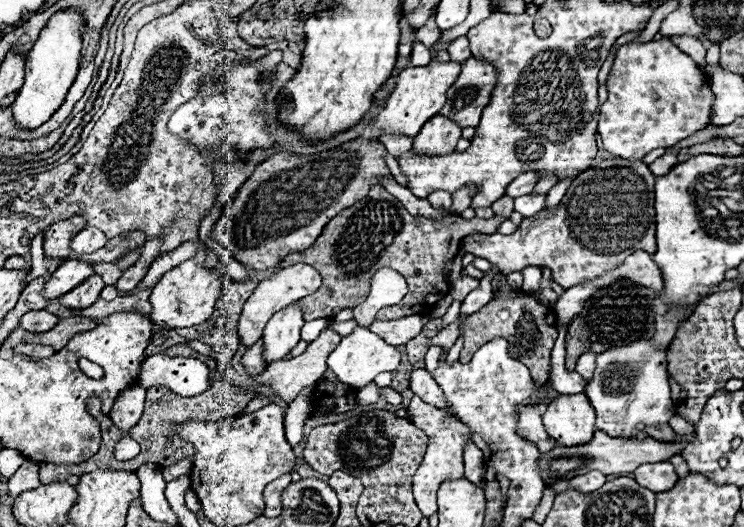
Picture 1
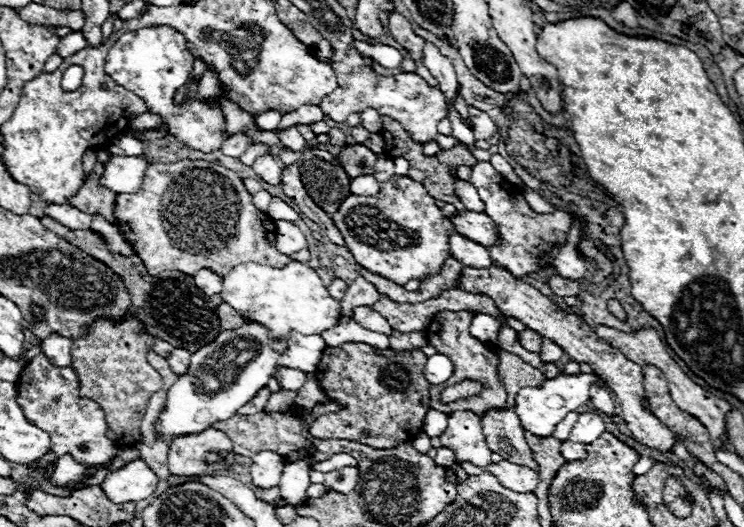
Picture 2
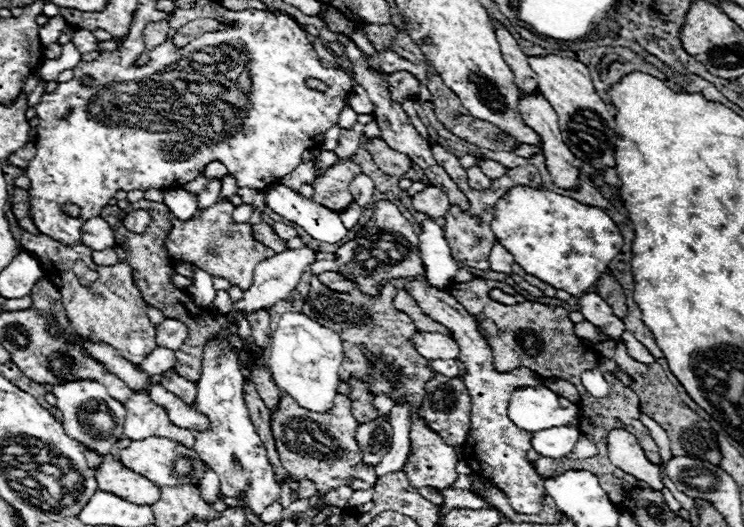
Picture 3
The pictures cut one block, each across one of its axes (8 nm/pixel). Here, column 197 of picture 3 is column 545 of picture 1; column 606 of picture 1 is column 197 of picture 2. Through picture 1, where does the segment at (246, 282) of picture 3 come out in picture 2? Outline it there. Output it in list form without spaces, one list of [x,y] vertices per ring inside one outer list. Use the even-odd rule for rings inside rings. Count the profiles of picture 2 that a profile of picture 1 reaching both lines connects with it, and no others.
[[[204,160],[150,164],[144,182],[136,194],[116,196],[114,218],[122,230],[130,230],[122,232],[124,238],[134,246],[134,252],[146,264],[146,270],[154,276],[166,270],[178,270],[194,276],[194,272],[198,272],[200,268],[214,268],[214,272],[226,276],[234,266],[246,262],[274,264],[276,268],[282,268],[282,264],[290,262],[286,254],[274,248],[276,226],[272,224],[272,218],[254,208],[252,194],[246,192],[238,174],[220,164]]]

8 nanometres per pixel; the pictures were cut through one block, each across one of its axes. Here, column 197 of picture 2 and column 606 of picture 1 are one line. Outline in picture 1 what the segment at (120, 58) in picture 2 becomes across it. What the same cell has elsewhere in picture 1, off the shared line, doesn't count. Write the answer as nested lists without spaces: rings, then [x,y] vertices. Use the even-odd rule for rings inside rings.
[[[662,36],[660,40],[648,40],[642,44],[628,42],[618,46],[608,74],[606,90],[608,90],[608,100],[600,110],[598,134],[602,136],[602,144],[610,154],[630,162],[642,160],[648,152],[656,148],[668,148],[684,138],[690,138],[692,134],[700,132],[710,124],[714,92],[708,84],[708,78],[704,70],[686,52],[674,46],[668,36]]]

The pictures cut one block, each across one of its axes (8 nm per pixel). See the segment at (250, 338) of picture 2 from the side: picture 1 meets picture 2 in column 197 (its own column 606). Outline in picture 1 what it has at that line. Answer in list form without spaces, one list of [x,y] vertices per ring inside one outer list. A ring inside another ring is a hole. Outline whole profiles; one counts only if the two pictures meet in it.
[[[646,340],[598,354],[594,378],[586,384],[586,394],[596,408],[596,428],[616,438],[636,438],[638,422],[646,426],[668,424],[676,408],[670,400],[666,366],[666,350],[648,350]]]

